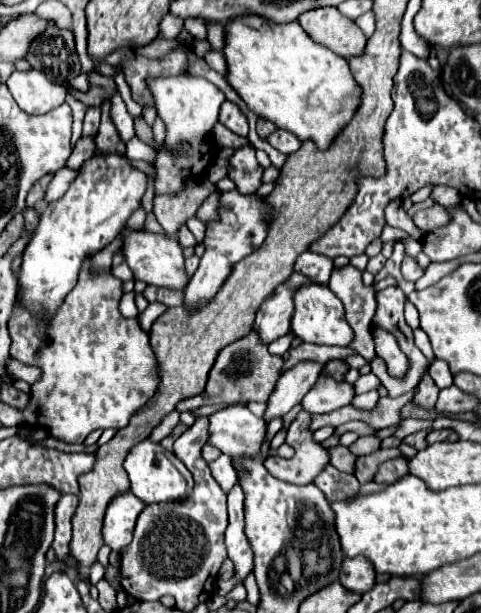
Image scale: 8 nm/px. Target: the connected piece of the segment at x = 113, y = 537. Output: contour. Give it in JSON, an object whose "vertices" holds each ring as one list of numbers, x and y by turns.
{"vertices":[[126,492,124,496,116,496,116,500,112,500,106,510,102,528,104,542,112,552,122,552,132,542,132,530,142,508,144,504,140,504,132,492]]}

